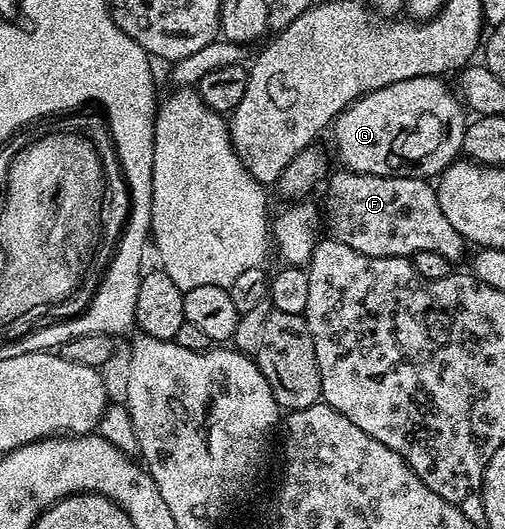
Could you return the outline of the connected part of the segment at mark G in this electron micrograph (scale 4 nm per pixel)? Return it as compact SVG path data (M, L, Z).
M445 77L437 78L413 78L412 80L400 80L396 84L388 84L384 88L380 88L376 92L368 92L362 98L357 98L354 103L346 107L332 123L332 131L334 130L334 142L338 150L338 158L343 162L341 164L347 171L352 173L370 173L372 176L382 177L412 177L423 178L427 180L437 179L442 171L449 168L459 155L462 154L462 145L464 144L464 132L468 125L467 107L464 105L461 97L452 89Z

